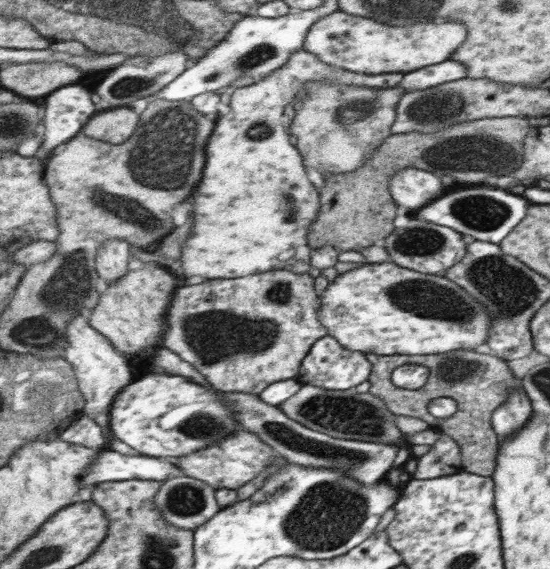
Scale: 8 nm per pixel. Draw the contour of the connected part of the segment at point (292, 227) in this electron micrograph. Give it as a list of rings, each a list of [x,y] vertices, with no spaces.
[[[299,49],[288,54],[287,63],[277,67],[273,72],[255,79],[254,84],[231,91],[228,112],[214,121],[214,130],[210,134],[205,148],[205,166],[203,166],[203,186],[197,186],[197,196],[193,200],[193,236],[185,240],[181,246],[181,266],[187,276],[203,276],[203,278],[239,278],[247,274],[261,274],[269,270],[289,270],[293,274],[312,274],[309,266],[309,240],[305,240],[309,224],[318,218],[319,196],[316,188],[305,176],[303,160],[293,146],[291,150],[267,150],[265,142],[271,136],[279,134],[279,118],[287,104],[293,104],[295,98],[307,96],[303,92],[305,82],[332,82],[332,84],[349,87],[373,86],[373,88],[395,87],[403,73],[383,73],[370,75],[352,73],[345,69],[334,68],[323,63],[311,51]]]

